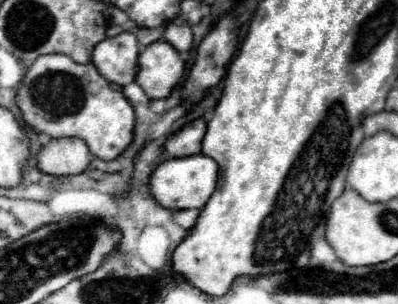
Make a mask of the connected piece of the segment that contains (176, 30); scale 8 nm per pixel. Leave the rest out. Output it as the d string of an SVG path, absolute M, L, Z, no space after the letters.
M174 19L166 25L164 29L164 35L166 35L166 41L176 49L176 51L190 51L192 47L192 41L194 41L194 33L192 33L192 27L184 21L184 19Z

